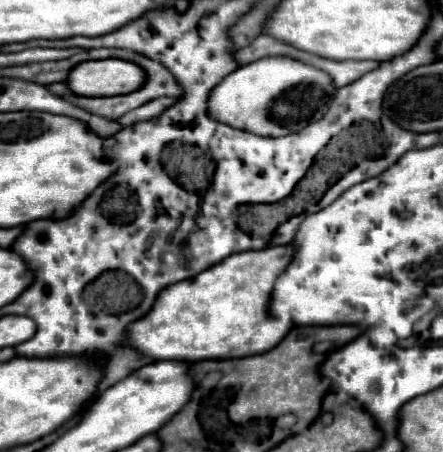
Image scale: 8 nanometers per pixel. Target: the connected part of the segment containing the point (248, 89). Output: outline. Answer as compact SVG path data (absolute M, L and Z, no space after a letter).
M261 58L227 74L209 94L209 118L257 136L287 136L323 118L335 86L323 70L291 58Z

